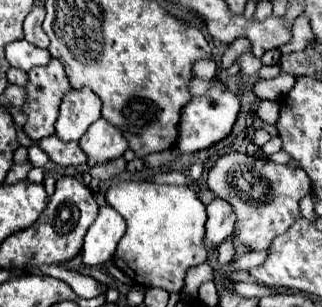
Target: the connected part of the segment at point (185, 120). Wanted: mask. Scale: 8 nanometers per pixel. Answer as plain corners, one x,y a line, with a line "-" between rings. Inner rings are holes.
219,81
209,91
209,95
193,97
181,113
179,151
181,153
197,153
201,149
217,145
219,141
223,141
231,133
235,119
237,119
237,113
239,113
239,97
235,93
231,93
231,89
223,81

